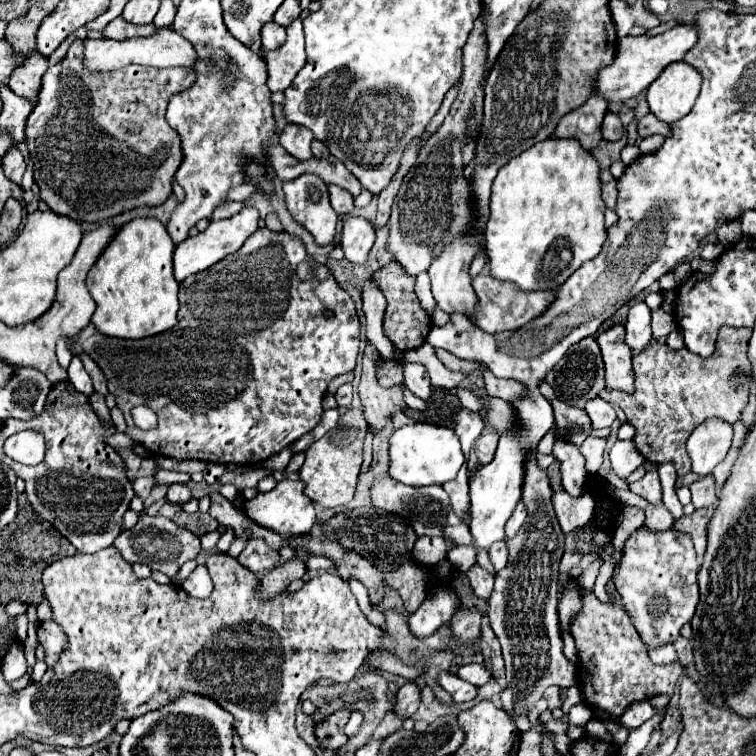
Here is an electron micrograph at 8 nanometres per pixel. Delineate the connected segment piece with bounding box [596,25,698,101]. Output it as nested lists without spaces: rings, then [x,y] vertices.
[[[678,25],[658,37],[622,37],[618,39],[616,61],[612,67],[604,67],[596,79],[596,93],[608,101],[626,101],[638,97],[670,63],[680,61],[698,43],[698,29],[694,25]]]

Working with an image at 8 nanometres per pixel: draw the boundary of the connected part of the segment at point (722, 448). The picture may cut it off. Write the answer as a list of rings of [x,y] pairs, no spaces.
[[[712,417],[700,423],[688,439],[688,455],[692,459],[692,471],[700,477],[710,475],[714,467],[726,457],[732,443],[732,425]]]

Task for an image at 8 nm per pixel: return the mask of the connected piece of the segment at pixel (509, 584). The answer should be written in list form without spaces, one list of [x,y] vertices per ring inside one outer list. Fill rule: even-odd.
[[[530,455],[522,489],[528,517],[520,531],[506,539],[508,563],[496,573],[496,583],[486,605],[486,615],[502,645],[506,661],[508,687],[500,693],[502,707],[516,713],[532,711],[550,685],[572,687],[578,683],[578,667],[564,657],[558,631],[558,565],[564,555],[564,533],[556,521],[550,495],[548,475],[538,469],[536,457]]]

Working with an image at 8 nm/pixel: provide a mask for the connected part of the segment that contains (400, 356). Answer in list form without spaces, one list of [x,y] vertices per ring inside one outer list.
[[[392,347],[392,349],[394,349],[396,361],[398,361],[398,363],[402,365],[402,369],[404,369],[404,385],[406,385],[414,395],[418,395],[420,399],[428,399],[428,397],[430,397],[430,379],[428,379],[426,369],[424,369],[422,365],[418,365],[418,363],[406,361],[406,359],[404,359],[404,353],[402,353],[400,349],[396,349],[396,347]]]

